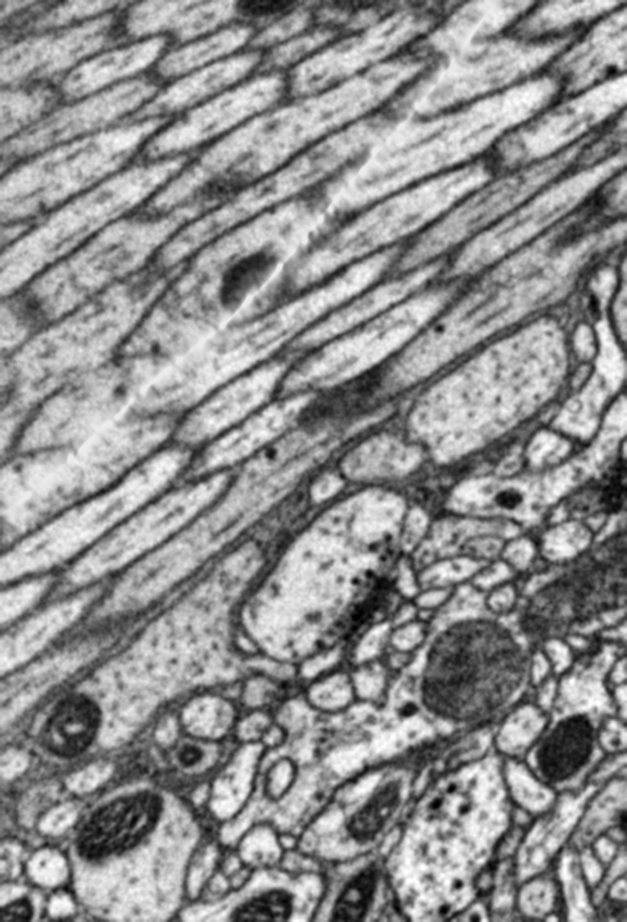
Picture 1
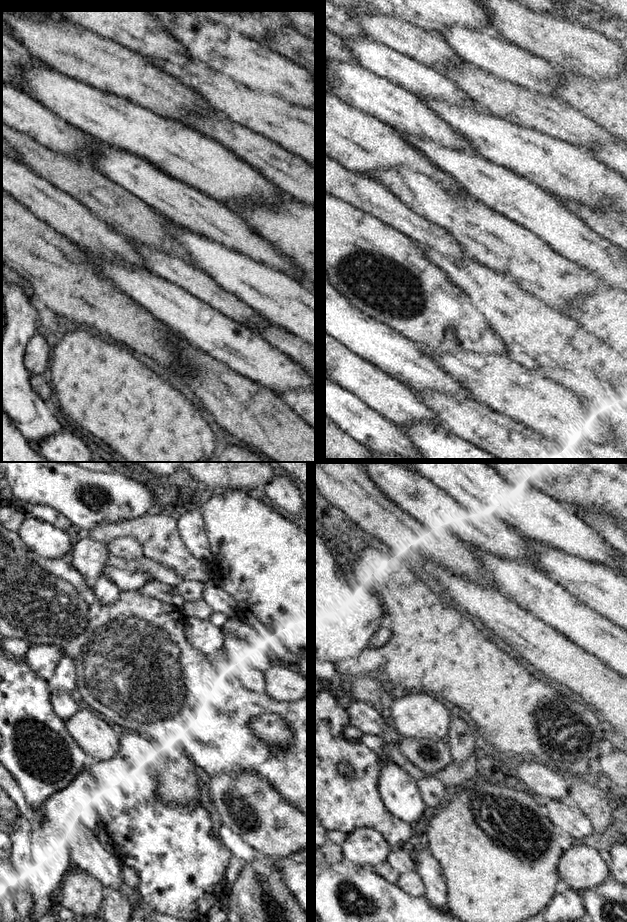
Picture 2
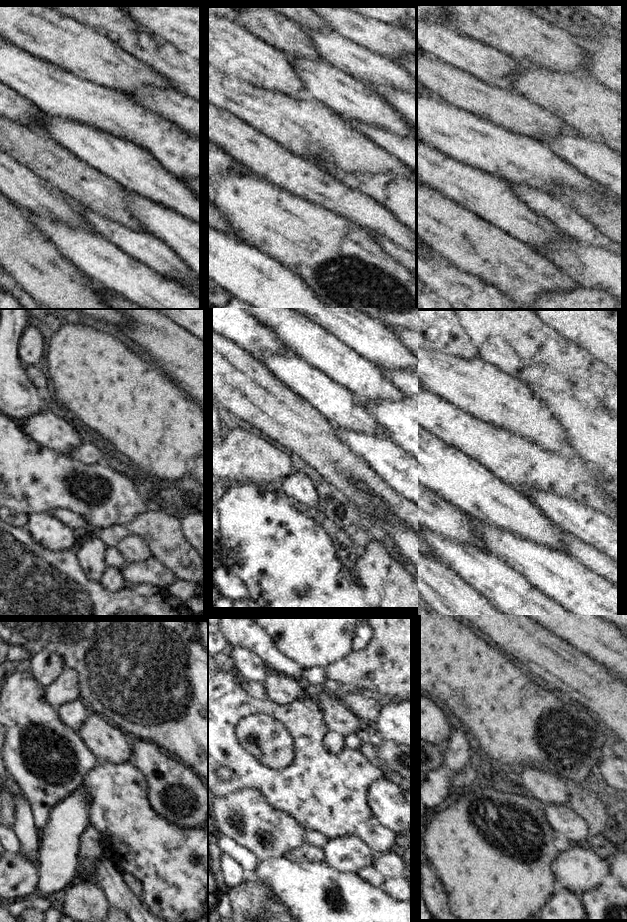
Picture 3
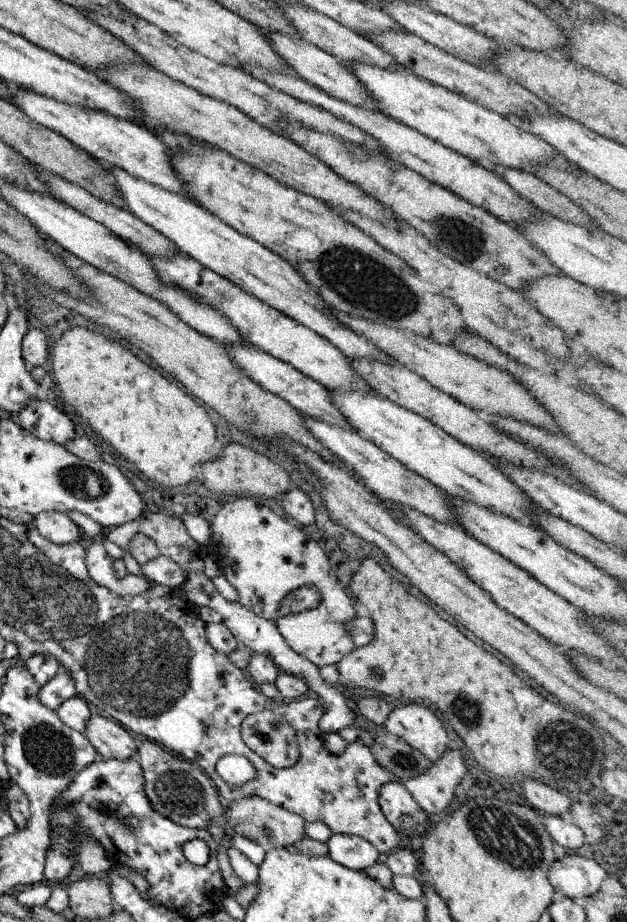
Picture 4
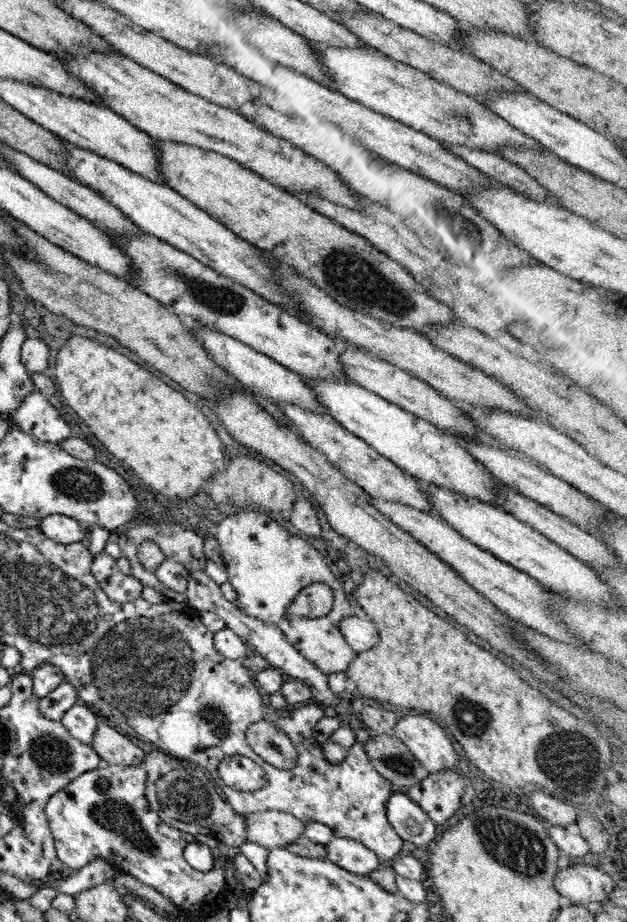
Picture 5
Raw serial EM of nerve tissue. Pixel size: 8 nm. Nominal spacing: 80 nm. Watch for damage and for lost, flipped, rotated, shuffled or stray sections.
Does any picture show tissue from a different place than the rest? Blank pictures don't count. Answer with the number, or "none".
none

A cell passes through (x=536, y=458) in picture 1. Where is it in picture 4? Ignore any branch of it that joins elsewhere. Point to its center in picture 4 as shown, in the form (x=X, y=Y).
(x=39, y=418)

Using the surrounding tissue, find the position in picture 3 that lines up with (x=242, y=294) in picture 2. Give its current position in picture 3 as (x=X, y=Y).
(x=241, y=287)

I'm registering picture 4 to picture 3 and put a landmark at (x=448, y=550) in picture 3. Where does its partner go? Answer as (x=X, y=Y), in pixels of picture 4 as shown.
(x=458, y=547)

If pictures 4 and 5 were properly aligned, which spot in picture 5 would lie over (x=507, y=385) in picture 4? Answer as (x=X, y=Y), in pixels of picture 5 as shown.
(x=512, y=389)

